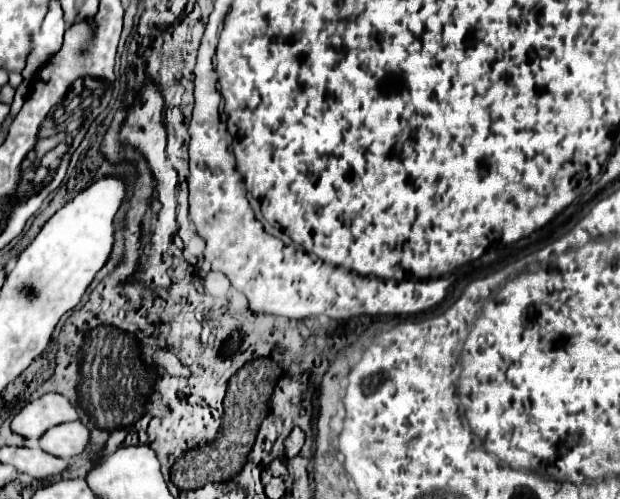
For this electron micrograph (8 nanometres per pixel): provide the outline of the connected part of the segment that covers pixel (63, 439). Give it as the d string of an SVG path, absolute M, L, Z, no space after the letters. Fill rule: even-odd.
M68 421L64 425L56 425L48 429L40 437L40 447L54 457L68 459L82 453L88 439L90 439L90 433L80 421Z

